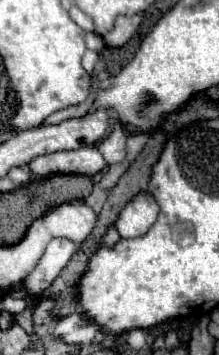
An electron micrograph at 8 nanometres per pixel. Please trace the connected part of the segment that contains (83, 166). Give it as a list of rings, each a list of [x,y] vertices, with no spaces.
[[[82,147],[76,151],[38,155],[36,159],[32,159],[32,163],[28,167],[38,177],[46,177],[52,173],[96,175],[106,167],[106,161],[96,147]]]

